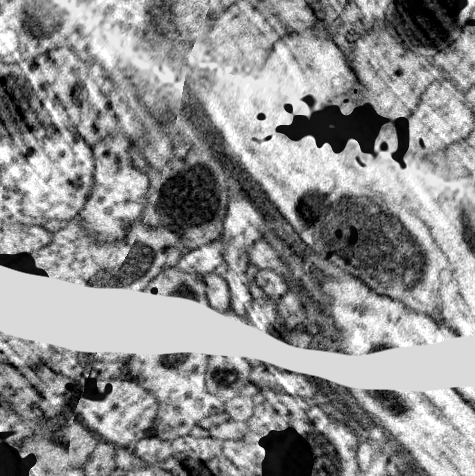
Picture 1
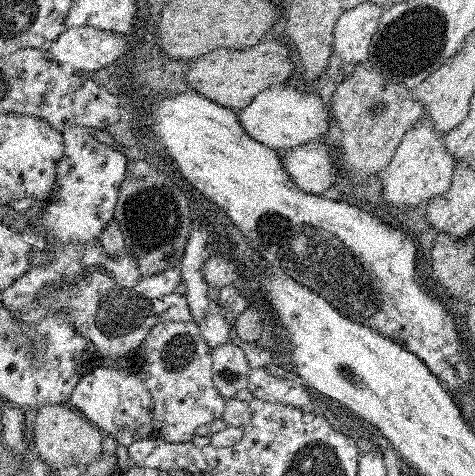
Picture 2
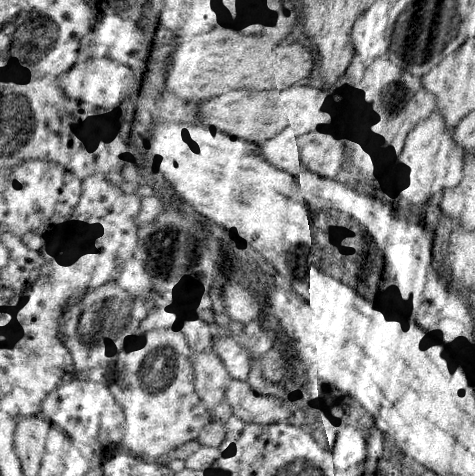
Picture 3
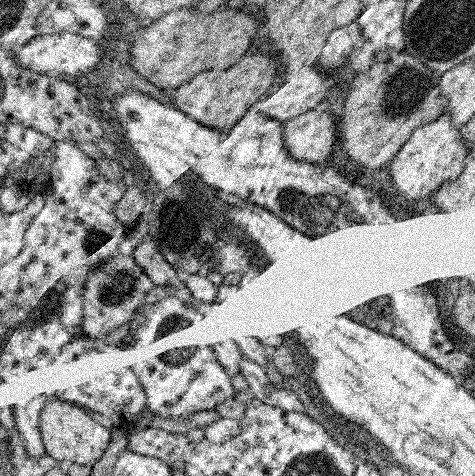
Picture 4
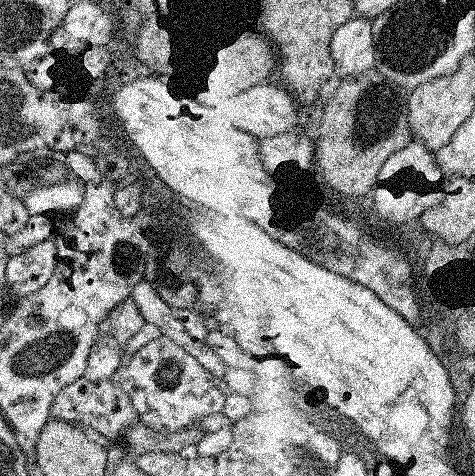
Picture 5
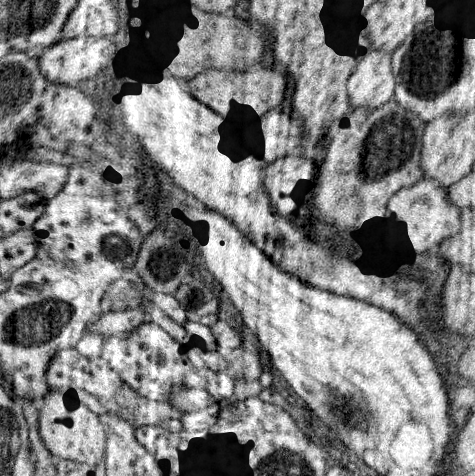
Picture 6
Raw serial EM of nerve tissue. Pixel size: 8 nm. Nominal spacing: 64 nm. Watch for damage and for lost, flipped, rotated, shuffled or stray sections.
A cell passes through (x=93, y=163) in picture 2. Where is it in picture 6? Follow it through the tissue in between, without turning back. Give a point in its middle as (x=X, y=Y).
(x=89, y=242)

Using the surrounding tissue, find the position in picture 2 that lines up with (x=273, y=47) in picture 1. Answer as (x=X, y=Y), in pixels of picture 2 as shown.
(x=257, y=98)

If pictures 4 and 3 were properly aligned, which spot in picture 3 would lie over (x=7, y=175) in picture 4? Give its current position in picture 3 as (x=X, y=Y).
(x=27, y=217)

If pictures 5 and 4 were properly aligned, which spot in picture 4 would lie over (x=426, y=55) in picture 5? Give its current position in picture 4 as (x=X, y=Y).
(x=458, y=43)

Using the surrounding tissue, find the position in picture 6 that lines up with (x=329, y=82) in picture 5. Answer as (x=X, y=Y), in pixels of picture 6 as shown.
(x=346, y=107)

